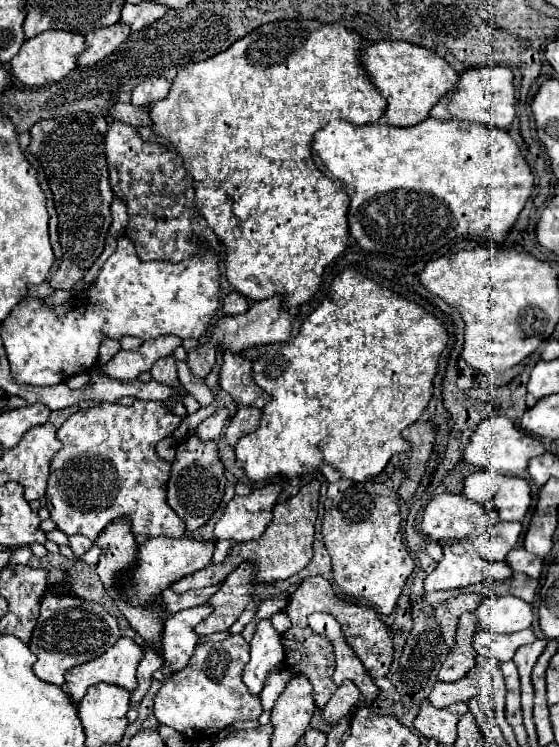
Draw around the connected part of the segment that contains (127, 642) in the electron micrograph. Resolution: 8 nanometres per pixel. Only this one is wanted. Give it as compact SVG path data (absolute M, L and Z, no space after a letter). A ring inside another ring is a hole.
M119 638L105 654L101 654L99 658L87 662L87 666L75 666L71 670L67 670L65 674L65 684L63 684L63 690L67 692L67 696L73 700L73 702L79 702L87 688L93 686L93 684L99 684L99 682L107 682L107 684L115 684L119 688L125 688L129 692L135 690L137 686L137 678L135 678L135 672L137 672L137 666L143 658L143 648L139 648L131 638Z

